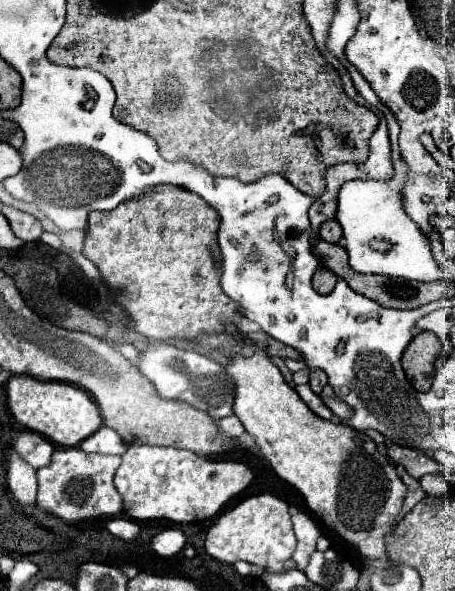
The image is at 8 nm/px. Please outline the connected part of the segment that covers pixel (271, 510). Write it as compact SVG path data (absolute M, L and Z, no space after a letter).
M268 493L246 497L234 509L224 511L216 517L216 521L206 531L204 547L210 557L222 563L248 561L252 565L260 565L266 571L282 571L296 549L288 505Z

